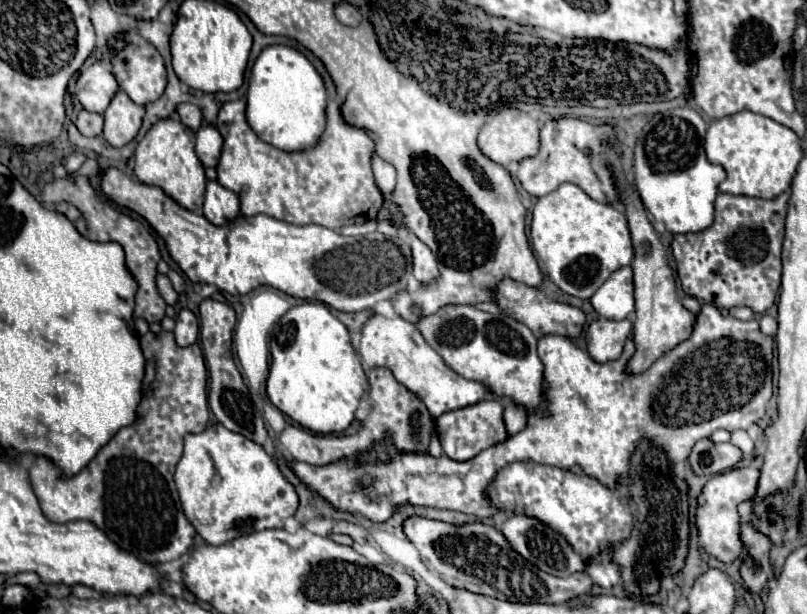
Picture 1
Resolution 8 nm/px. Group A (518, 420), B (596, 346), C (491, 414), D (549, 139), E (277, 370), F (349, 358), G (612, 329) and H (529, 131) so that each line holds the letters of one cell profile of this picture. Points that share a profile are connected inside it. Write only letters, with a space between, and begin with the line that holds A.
A
B G
C
D
E F
H

